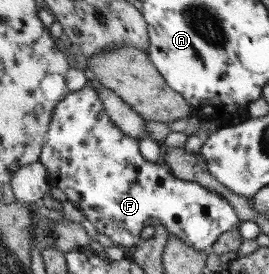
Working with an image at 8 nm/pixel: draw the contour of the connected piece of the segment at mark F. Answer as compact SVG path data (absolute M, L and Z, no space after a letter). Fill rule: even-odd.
M88 85L84 89L75 92L71 91L66 96L66 99L62 100L56 107L55 116L52 119L51 128L47 136L47 144L44 145L39 161L44 163L46 170L49 172L49 185L51 187L64 189L64 193L68 195L69 200L73 202L83 215L96 227L98 237L113 245L119 244L134 250L140 246L140 235L142 235L142 231L144 231L148 225L154 226L158 225L158 223L162 223L170 233L182 237L188 246L194 247L196 250L211 251L223 233L230 231L232 228L239 227L240 223L242 223L242 219L240 219L239 213L236 213L236 207L232 205L226 197L222 197L220 193L216 193L216 191L212 191L212 189L208 189L208 187L204 187L198 183L180 180L171 173L169 168L166 169L166 167L162 167L163 165L157 162L147 161L144 159L142 151L140 151L138 142L139 141L134 137L124 134L123 131L111 121L98 91L91 85Z

